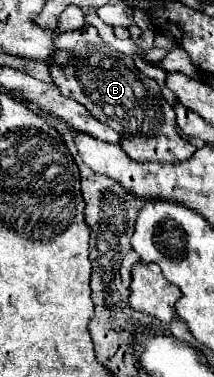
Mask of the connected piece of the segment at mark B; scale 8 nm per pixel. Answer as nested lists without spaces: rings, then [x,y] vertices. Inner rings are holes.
[[[91,24],[81,30],[63,32],[55,38],[55,46],[71,52],[69,66],[59,70],[51,66],[51,76],[67,98],[81,102],[99,122],[111,126],[121,134],[121,148],[135,162],[187,162],[195,146],[177,134],[175,112],[161,94],[155,80],[145,76],[133,62],[131,56],[117,52],[115,48],[103,44],[101,36]]]

